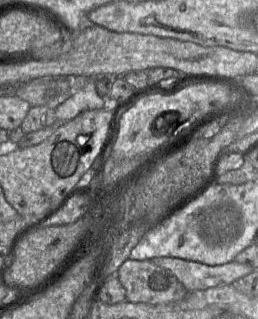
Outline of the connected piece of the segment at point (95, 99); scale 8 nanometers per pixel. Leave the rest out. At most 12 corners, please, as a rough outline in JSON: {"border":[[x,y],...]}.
{"border":[[95,79],[55,109],[60,123],[110,107]]}

